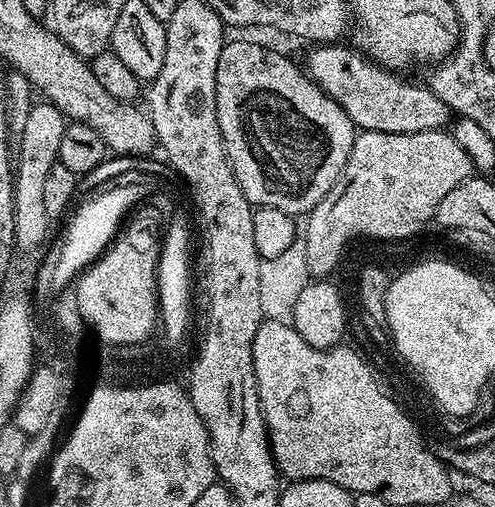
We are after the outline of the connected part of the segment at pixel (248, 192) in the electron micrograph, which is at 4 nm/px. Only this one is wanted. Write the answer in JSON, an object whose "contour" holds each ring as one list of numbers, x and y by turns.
{"contour":[[228,40,221,51,221,59,217,63,217,123,221,127,227,158,231,161,235,178,245,199,251,202,252,206,277,207,292,215,309,214,315,205,327,197,327,192,338,183,344,169,347,168,347,160,357,136,357,127,351,122,349,115,308,75,306,68,300,62,298,65,297,62,290,61,285,54,278,53,275,49,266,49,263,45,254,45,251,41]]}

